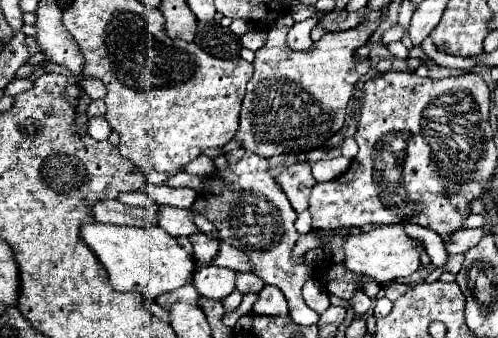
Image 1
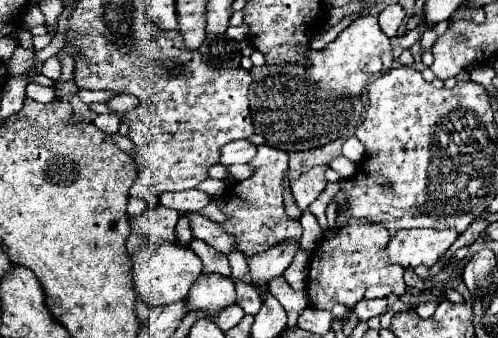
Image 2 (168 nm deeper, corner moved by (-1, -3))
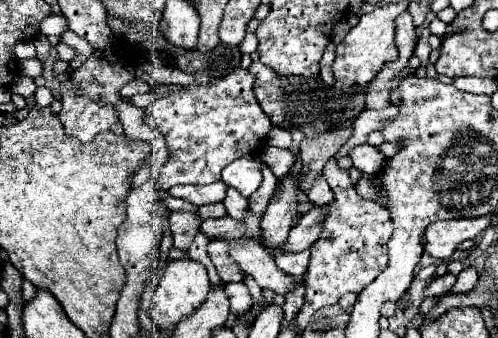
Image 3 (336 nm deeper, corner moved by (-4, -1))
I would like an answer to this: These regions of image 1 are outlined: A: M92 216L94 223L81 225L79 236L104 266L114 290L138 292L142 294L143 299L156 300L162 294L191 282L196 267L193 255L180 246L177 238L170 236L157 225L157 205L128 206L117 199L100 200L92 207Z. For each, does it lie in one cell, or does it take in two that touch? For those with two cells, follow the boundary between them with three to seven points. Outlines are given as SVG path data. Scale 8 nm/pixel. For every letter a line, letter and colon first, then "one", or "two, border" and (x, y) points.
A: two, border (94, 221), (128, 226), (156, 225)

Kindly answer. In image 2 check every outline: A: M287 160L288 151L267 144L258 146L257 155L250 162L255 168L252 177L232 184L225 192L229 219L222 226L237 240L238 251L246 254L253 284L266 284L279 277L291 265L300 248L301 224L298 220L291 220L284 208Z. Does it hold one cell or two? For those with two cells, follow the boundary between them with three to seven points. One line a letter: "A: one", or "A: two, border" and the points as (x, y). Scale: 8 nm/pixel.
A: two, border (298, 240), (286, 238), (265, 250), (246, 256)

